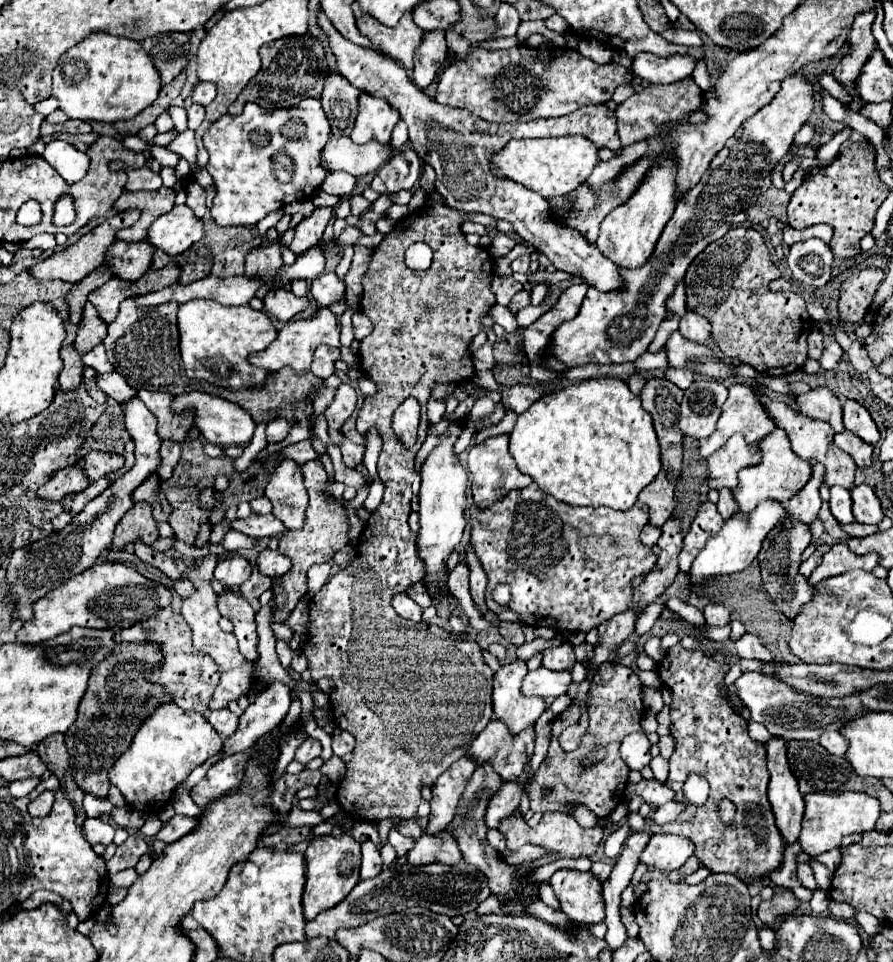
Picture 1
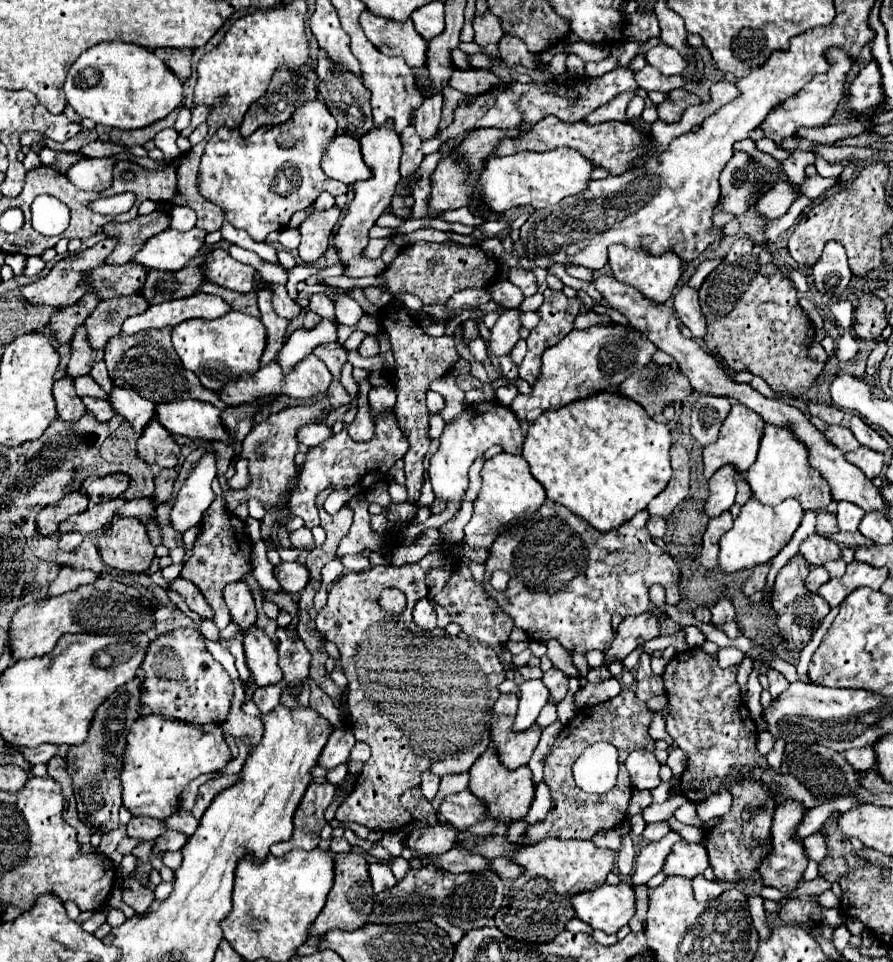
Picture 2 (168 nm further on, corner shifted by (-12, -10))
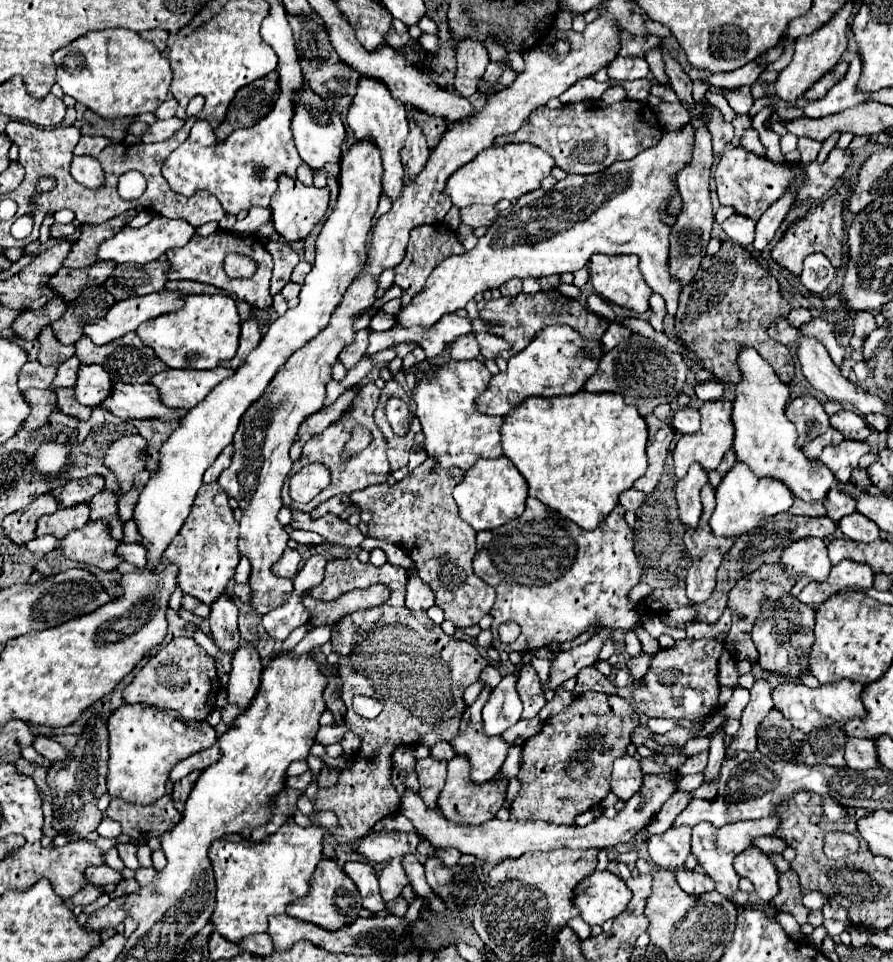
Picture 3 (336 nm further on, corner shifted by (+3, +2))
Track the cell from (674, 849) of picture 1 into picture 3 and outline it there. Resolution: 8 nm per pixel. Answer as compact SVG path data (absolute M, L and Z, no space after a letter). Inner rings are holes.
M670 828L664 834L650 836L648 840L648 852L650 858L660 868L680 868L684 866L688 854L690 854L690 828Z

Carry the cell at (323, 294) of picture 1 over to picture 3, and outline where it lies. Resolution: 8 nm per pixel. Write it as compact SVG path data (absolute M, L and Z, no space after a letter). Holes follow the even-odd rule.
M290 282L290 284L286 284L284 288L282 288L282 296L286 298L286 302L288 302L288 308L294 308L296 304L298 304L298 292L300 292L300 284L294 284L294 282Z

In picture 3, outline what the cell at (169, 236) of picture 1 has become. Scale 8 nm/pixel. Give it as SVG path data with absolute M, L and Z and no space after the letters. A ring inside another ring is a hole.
M154 214L152 220L142 226L142 228L122 228L116 236L104 240L104 244L100 244L100 252L98 252L98 258L100 260L114 260L116 264L122 264L122 262L130 262L130 264L148 264L152 260L158 260L160 256L164 256L170 248L178 248L178 246L184 246L192 236L194 236L194 228L184 222L184 220L170 220L170 218L164 218L160 214Z

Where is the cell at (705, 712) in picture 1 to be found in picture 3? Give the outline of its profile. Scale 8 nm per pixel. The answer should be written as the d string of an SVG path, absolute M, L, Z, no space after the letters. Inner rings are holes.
M678 640L672 648L660 650L650 664L650 670L644 678L644 688L634 688L636 708L654 718L686 718L686 720L704 720L720 712L718 694L718 662L722 656L722 642L716 640Z

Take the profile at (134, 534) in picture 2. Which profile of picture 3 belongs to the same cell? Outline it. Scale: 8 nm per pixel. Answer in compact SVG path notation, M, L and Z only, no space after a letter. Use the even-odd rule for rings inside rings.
M90 520L82 528L68 532L60 546L66 558L92 564L102 570L114 570L122 564L122 558L116 554L120 542L110 536L106 520Z

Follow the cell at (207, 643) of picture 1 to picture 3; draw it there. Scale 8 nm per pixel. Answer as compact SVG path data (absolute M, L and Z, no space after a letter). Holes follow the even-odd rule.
M216 482L200 486L192 512L164 550L164 558L178 566L178 584L184 594L190 594L210 606L214 598L224 592L226 582L234 576L240 560L238 522L234 520L226 492Z

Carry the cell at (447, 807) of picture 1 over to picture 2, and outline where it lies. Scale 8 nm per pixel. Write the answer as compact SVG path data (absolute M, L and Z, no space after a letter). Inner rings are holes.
M435 824L429 828L421 828L407 836L407 848L417 850L427 856L441 856L455 846L457 830L449 824Z

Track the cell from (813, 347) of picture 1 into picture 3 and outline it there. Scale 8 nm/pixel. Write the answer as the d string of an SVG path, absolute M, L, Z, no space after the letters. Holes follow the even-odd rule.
M776 320L776 324L770 326L768 334L772 338L776 338L780 344L786 344L786 346L794 346L798 342L798 338L800 338L800 330L790 326L786 320Z

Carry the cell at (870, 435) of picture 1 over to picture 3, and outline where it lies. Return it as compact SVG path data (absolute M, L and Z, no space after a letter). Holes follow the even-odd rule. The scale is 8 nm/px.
M840 410L830 416L830 424L840 428L844 432L844 438L848 440L866 440L870 436L868 424L858 416L856 412L850 410Z

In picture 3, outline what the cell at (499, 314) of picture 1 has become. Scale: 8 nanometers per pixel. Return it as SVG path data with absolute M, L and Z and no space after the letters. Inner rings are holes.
M480 332L478 334L478 340L480 340L480 346L482 346L482 356L486 360L496 360L500 356L502 350L506 350L506 340L492 334L492 332Z

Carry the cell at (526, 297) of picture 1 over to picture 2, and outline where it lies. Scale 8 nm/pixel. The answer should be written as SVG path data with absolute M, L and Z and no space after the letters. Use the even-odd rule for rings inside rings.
M505 310L497 324L491 328L491 334L489 334L489 342L487 342L487 350L493 354L493 356L505 356L511 352L511 348L515 346L515 342L519 340L519 316L521 312L519 310Z

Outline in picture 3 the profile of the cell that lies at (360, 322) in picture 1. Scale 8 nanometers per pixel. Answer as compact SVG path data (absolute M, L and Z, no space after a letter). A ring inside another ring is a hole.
M360 330L360 332L356 332L354 342L348 348L344 348L344 352L340 352L342 364L346 368L356 366L362 360L362 356L366 354L366 348L368 348L368 330Z

